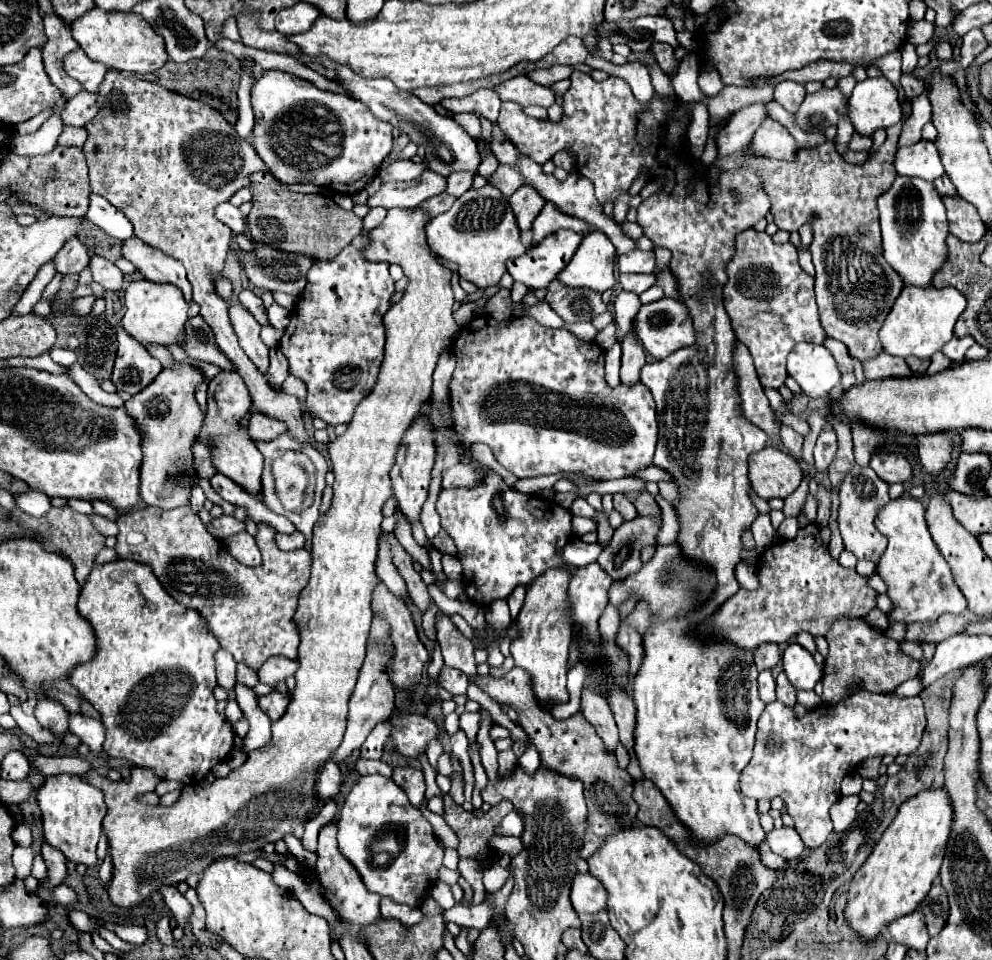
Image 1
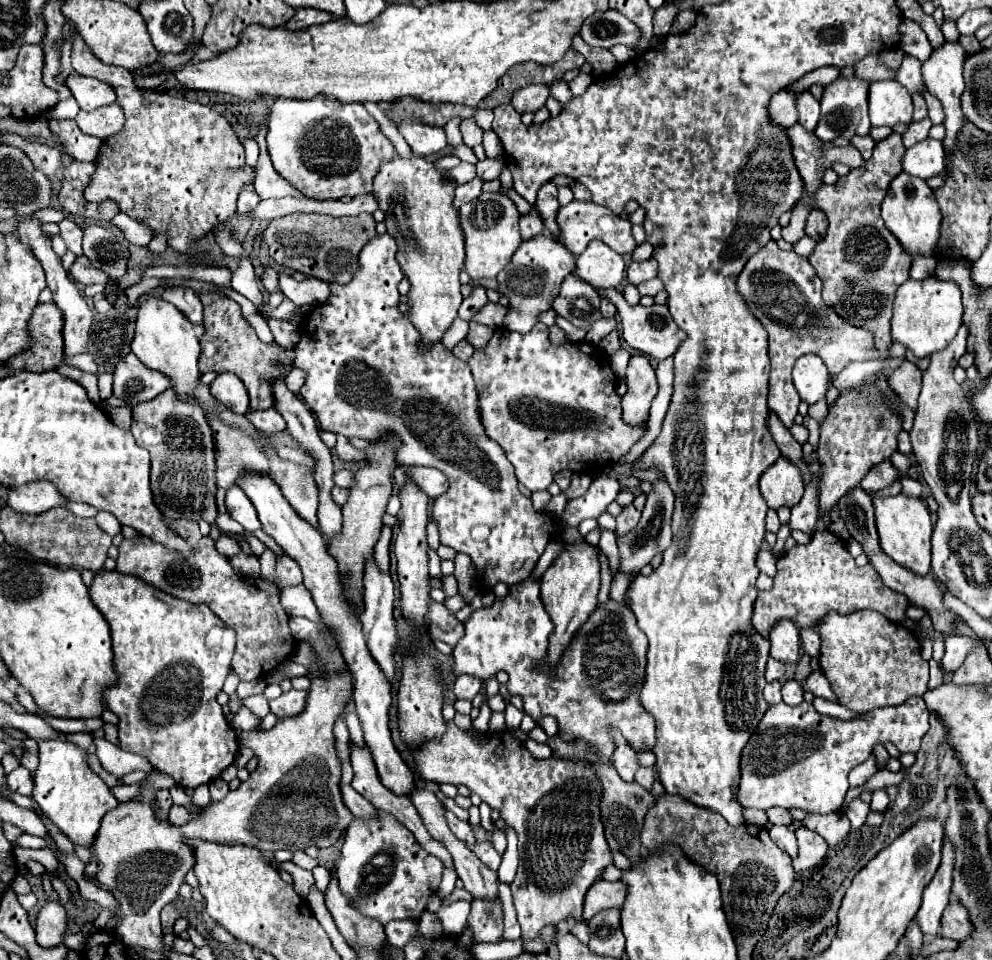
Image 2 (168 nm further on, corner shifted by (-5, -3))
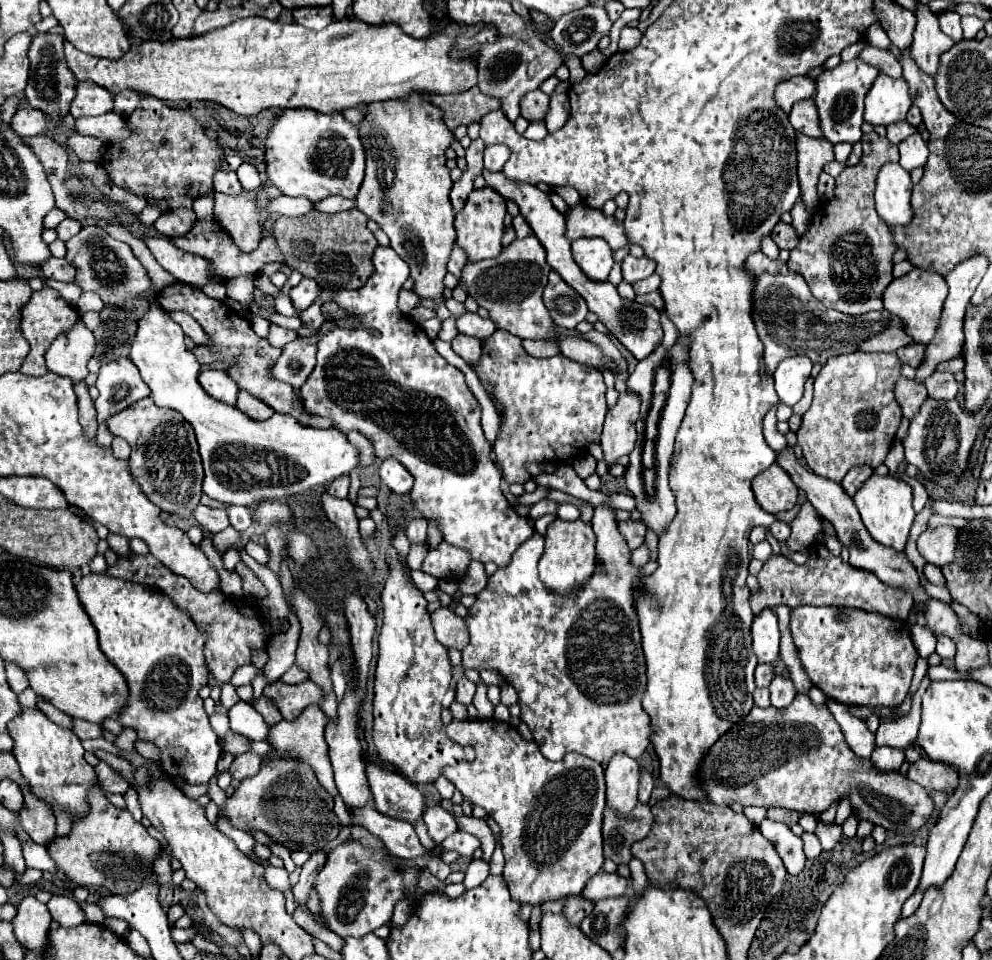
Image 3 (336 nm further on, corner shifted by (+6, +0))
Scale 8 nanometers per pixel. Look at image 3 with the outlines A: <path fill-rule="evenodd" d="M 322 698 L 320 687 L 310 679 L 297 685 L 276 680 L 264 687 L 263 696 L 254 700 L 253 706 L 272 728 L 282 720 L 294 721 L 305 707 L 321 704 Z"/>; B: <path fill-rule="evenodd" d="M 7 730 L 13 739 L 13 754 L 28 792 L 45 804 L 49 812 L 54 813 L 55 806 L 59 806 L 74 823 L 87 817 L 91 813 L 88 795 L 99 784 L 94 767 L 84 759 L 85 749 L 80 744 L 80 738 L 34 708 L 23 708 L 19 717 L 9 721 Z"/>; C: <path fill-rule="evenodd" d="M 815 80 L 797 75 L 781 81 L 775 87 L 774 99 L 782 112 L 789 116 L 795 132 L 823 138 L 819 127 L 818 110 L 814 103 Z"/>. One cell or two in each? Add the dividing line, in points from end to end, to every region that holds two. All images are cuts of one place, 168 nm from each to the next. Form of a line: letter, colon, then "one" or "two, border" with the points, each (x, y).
A: two, border (262, 696), (267, 697), (275, 705), (283, 719)
B: one
C: two, border (812, 98), (808, 97), (797, 100), (791, 106), (789, 115)

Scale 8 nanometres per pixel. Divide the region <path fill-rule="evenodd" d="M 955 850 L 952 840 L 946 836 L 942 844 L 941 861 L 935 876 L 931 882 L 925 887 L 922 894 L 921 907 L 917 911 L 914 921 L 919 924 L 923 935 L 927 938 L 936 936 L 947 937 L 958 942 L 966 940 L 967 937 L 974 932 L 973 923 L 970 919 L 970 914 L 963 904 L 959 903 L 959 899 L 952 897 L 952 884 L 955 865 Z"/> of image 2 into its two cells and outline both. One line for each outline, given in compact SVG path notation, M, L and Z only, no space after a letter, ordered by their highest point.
M945 836L939 868L923 891L921 907L914 919L927 938L939 936L941 918L952 897L955 856L954 844Z
M950 897L949 905L941 918L939 936L960 942L973 932L974 927L967 908L956 897Z

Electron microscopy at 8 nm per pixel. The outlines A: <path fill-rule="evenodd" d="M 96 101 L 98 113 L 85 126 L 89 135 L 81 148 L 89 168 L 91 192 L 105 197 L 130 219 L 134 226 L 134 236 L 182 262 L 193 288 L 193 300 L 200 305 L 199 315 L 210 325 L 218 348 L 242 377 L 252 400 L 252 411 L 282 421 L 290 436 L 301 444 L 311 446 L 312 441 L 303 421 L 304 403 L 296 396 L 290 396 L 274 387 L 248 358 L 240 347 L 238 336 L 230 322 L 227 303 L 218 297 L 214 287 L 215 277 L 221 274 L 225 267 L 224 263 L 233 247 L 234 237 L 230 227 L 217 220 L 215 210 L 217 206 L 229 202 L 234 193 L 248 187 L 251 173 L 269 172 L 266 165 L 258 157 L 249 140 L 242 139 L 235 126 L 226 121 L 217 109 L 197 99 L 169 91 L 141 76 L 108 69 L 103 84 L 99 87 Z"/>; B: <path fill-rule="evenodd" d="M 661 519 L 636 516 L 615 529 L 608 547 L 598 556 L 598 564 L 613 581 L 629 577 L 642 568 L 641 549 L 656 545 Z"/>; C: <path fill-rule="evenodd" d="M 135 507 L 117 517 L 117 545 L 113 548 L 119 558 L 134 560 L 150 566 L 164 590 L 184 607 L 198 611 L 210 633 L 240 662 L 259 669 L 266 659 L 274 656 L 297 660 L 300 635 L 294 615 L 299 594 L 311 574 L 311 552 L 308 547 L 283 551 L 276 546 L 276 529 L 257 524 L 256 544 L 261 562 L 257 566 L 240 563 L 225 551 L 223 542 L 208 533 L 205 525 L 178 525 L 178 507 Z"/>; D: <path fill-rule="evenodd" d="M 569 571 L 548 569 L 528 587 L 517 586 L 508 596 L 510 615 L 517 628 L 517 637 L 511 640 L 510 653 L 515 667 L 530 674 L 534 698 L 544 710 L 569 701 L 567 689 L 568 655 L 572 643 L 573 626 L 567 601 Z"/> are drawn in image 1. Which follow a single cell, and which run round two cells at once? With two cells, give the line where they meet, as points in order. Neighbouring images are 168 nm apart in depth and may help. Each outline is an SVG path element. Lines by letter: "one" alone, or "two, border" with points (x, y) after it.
A: one
B: one
C: one
D: two, border (527, 587), (523, 603), (514, 620)

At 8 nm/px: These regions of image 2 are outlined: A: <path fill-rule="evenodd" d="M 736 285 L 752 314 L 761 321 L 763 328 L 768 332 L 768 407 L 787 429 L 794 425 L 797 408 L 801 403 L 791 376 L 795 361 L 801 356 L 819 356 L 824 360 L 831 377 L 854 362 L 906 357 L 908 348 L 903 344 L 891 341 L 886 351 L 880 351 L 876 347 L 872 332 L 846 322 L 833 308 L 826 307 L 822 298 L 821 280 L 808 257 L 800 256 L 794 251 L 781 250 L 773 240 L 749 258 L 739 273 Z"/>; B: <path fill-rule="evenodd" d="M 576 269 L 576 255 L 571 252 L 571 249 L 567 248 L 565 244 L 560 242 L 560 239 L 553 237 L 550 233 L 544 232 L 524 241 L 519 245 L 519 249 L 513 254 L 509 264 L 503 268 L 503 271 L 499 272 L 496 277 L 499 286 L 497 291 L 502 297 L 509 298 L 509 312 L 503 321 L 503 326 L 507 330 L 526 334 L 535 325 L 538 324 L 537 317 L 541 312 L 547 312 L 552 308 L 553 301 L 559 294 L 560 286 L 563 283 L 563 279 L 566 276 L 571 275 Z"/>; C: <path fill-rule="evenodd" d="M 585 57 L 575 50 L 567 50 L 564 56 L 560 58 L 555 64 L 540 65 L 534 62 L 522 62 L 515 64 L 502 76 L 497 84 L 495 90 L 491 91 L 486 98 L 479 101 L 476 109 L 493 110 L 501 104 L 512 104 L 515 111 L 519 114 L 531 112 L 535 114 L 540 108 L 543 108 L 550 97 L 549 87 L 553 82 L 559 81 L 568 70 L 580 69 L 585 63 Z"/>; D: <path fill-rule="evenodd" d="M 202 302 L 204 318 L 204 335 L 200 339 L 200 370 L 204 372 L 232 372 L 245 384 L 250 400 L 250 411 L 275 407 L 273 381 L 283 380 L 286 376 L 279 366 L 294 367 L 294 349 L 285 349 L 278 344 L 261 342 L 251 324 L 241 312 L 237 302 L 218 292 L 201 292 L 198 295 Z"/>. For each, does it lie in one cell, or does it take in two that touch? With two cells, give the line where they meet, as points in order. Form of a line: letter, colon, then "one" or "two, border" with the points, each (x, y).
A: one
B: one
C: two, border (548, 88), (542, 83), (527, 84), (520, 87), (512, 95), (510, 102)
D: one

